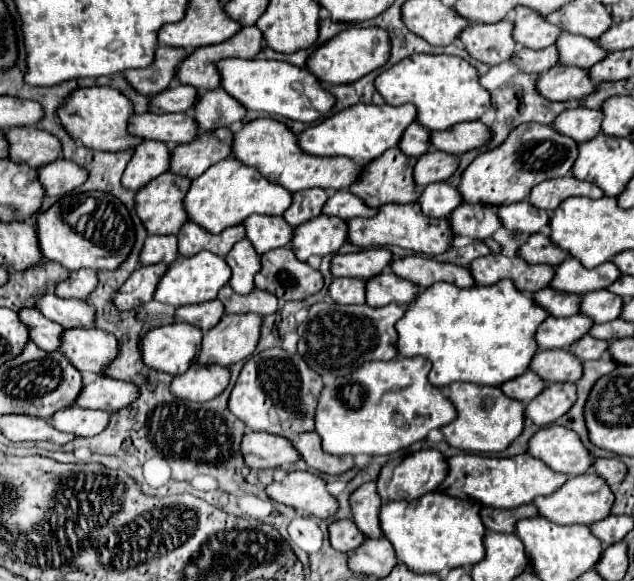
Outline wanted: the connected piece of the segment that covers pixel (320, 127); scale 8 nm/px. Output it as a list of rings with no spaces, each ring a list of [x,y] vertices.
[[[354,105],[346,111],[340,111],[332,117],[322,119],[320,123],[308,127],[300,137],[300,147],[306,153],[312,155],[324,155],[324,157],[348,157],[360,165],[370,163],[378,159],[384,151],[398,147],[406,127],[416,121],[416,107],[414,105],[402,105],[402,107],[390,107],[390,105]]]

